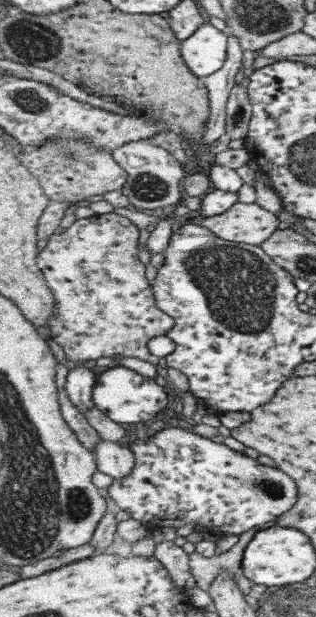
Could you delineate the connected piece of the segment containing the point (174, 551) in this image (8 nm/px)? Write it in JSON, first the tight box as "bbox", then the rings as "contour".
{"bbox":[155,542,197,588],"contour":[[[161,542],[156,546],[155,557],[167,567],[177,585],[187,588],[197,587],[197,579],[190,569],[190,554],[175,542]]]}

